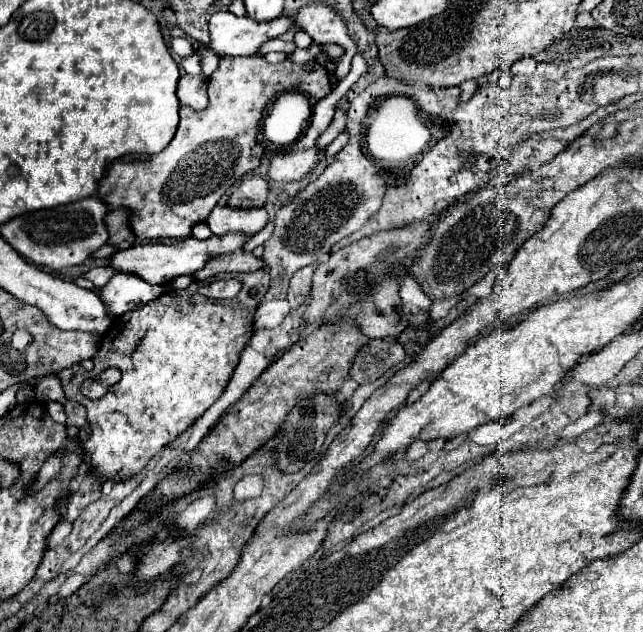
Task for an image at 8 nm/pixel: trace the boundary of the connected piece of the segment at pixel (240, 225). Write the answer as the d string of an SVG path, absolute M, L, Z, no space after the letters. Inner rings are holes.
M214 207L206 219L214 235L224 235L228 231L242 231L248 235L258 233L268 223L266 209L236 209L236 207Z

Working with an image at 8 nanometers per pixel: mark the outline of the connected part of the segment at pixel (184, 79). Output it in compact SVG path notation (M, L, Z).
M182 75L178 81L178 91L176 91L180 105L188 105L196 111L204 111L208 107L208 95L206 95L206 77L204 75Z

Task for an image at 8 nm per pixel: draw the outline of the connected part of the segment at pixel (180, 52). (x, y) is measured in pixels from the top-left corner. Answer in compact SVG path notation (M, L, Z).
M172 37L170 47L178 57L186 57L192 53L192 43L186 37Z

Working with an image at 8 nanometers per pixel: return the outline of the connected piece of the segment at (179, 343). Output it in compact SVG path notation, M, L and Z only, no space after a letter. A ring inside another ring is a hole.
M260 269L254 273L244 275L242 283L242 303L238 297L234 299L208 299L200 295L196 289L206 283L194 281L190 287L182 291L166 291L162 297L168 297L166 301L150 301L130 313L120 315L112 329L102 335L100 351L96 353L94 369L86 371L78 363L62 369L60 379L64 385L66 399L80 401L88 409L88 423L80 429L80 447L84 463L88 463L88 473L102 485L106 481L120 483L124 479L130 479L132 475L140 473L148 461L162 451L170 441L174 441L178 435L182 435L192 423L208 409L212 407L220 395L224 393L236 365L240 359L240 353L244 345L248 343L252 335L252 319L254 311L268 291L268 271ZM256 287L258 293L250 295L250 289ZM98 367L118 367L122 369L122 379L114 383L108 393L100 401L84 399L80 385L86 379L94 379L100 375Z

